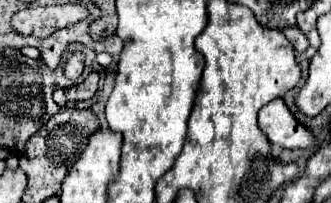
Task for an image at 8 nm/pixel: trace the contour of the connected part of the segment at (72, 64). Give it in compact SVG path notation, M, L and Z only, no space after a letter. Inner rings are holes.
M72 54L72 56L68 56L68 60L66 60L66 66L64 66L64 70L66 70L66 76L70 76L70 78L76 78L80 72L82 72L82 68L84 68L84 54Z

